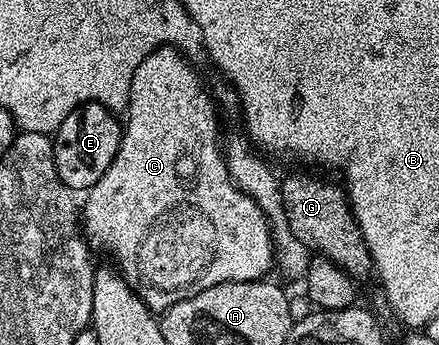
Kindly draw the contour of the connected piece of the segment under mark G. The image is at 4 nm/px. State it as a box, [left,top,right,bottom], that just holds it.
[280,172,375,283]

